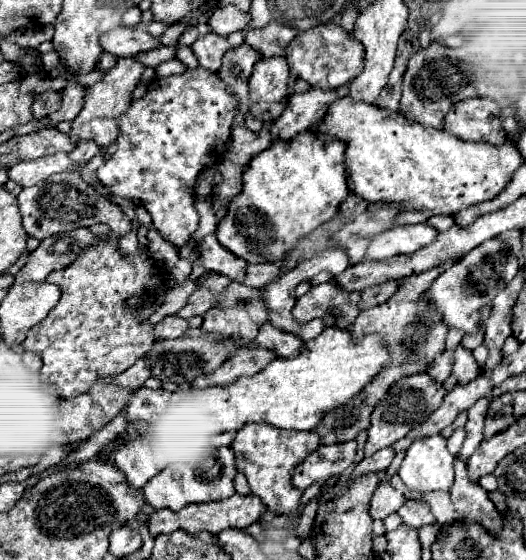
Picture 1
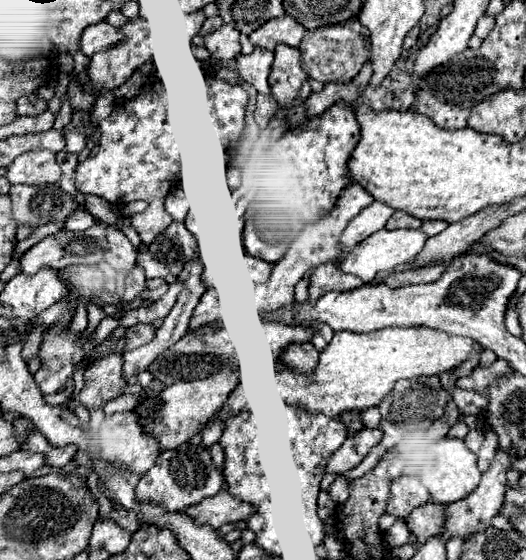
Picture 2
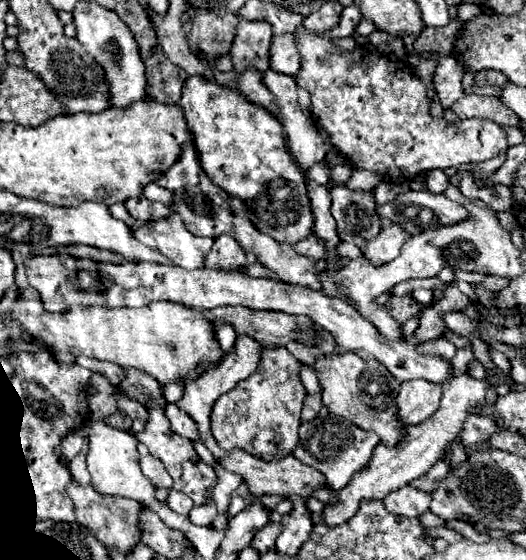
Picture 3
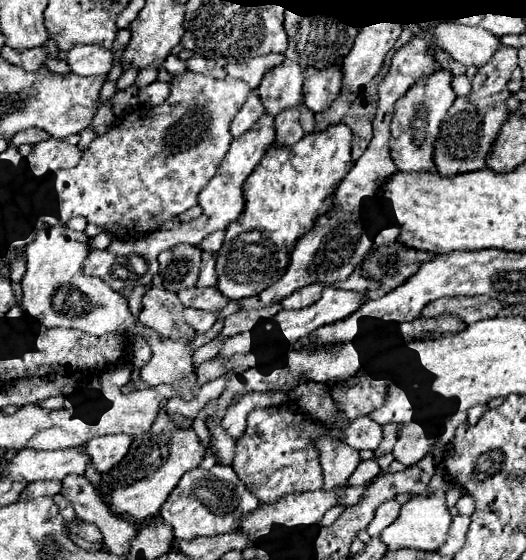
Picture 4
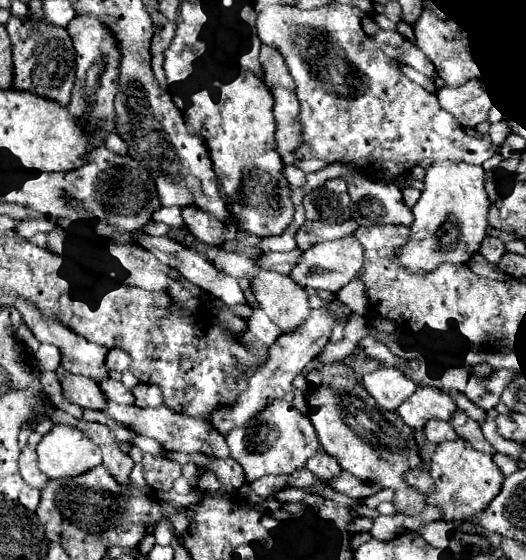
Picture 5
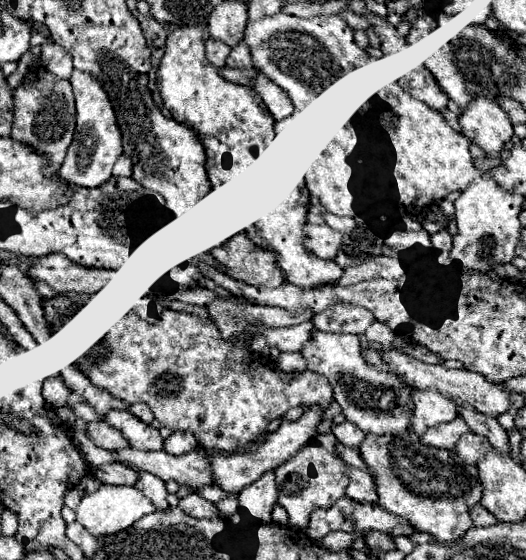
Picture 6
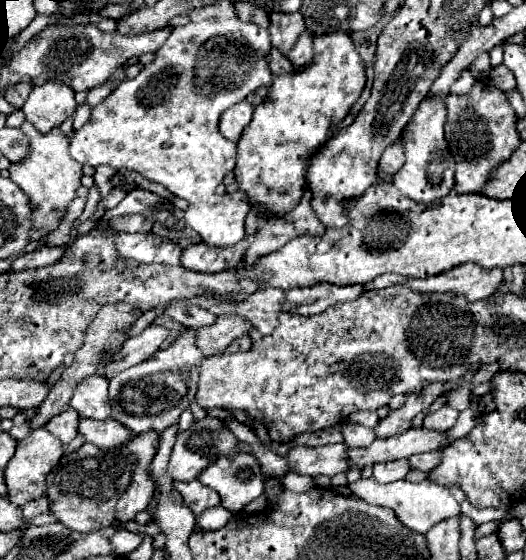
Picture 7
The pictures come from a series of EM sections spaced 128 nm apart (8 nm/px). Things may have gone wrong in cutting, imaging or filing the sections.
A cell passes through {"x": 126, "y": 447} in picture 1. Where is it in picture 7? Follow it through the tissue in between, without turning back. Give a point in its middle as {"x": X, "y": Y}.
{"x": 88, "y": 399}

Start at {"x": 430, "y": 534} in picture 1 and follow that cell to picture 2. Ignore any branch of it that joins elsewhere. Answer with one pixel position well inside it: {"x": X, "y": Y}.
{"x": 454, "y": 546}

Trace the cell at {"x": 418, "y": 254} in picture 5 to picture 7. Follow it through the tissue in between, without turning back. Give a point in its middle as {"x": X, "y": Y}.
{"x": 49, "y": 177}

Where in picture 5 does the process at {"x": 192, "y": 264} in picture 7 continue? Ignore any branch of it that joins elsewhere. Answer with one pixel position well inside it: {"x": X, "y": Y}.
{"x": 232, "y": 110}

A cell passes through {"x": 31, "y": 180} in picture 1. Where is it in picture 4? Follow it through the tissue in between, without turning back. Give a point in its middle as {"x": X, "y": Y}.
{"x": 149, "y": 167}

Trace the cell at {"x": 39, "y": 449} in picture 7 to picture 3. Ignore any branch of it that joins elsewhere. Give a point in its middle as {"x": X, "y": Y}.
{"x": 494, "y": 488}

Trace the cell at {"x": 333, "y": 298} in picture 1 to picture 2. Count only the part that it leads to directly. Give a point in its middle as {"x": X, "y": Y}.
{"x": 330, "y": 277}

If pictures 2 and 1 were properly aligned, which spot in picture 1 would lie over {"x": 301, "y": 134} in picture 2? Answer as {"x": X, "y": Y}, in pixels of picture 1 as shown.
{"x": 290, "y": 137}

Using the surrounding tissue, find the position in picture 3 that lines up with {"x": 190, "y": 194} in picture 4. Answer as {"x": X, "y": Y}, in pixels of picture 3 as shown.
{"x": 341, "y": 138}

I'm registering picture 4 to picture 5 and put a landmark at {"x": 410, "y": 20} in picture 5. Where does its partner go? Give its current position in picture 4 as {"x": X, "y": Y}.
{"x": 112, "y": 72}

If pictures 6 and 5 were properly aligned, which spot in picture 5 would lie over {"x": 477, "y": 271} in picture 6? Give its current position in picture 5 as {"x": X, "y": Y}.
{"x": 448, "y": 240}

